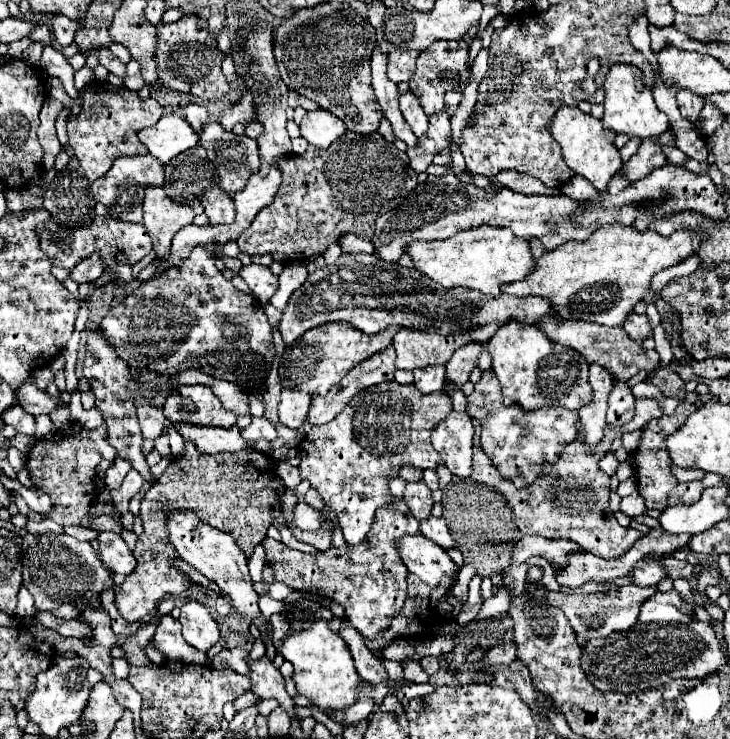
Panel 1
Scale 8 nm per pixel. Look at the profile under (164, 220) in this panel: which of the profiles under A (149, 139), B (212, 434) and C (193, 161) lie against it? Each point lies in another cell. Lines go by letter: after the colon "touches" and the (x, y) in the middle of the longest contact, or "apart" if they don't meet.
A: apart
B: apart
C: touches (176, 200)

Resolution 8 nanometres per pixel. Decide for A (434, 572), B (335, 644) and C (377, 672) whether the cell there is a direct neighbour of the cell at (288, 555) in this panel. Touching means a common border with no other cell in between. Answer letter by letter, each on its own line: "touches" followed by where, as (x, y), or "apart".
A: touches (397, 550)
B: apart
C: touches (354, 627)

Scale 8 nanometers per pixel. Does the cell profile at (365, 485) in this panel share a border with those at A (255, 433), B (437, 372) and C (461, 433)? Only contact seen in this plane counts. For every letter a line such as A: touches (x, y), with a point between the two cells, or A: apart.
A: apart
B: touches (425, 392)
C: touches (431, 438)

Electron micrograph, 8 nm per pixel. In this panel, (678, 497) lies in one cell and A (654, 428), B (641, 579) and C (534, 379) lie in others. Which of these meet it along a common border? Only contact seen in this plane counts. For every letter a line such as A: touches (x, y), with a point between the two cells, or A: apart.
A: touches (669, 492)
B: apart
C: apart

